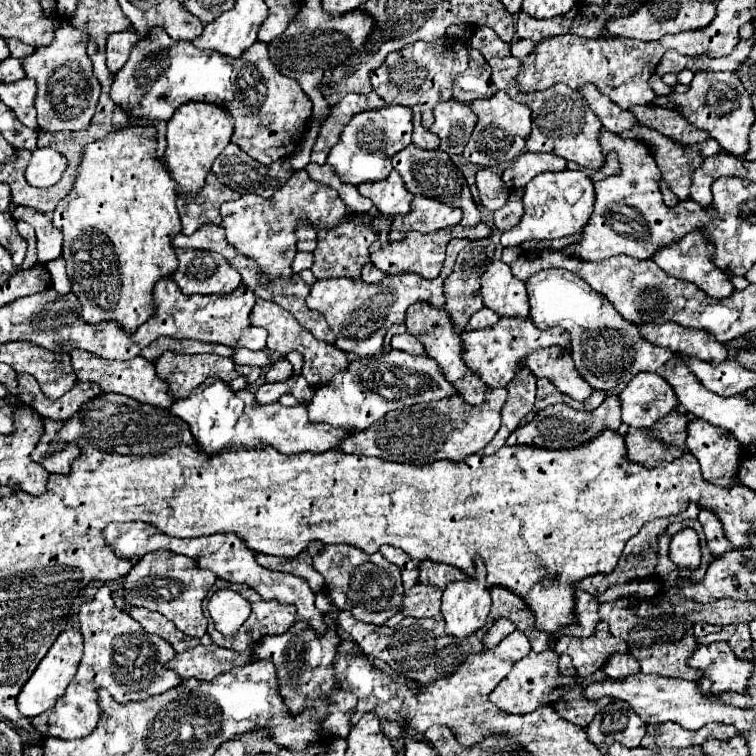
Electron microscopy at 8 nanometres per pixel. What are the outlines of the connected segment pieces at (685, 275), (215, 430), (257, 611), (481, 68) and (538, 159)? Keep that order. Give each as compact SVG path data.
M690 231L690 235L684 235L678 243L660 247L658 253L654 253L652 261L660 269L664 269L668 275L696 283L704 293L708 293L714 299L728 297L734 291L734 287L730 285L726 275L722 271L718 271L718 267L714 267L714 261L710 259L710 239L706 239L704 231Z
M222 379L206 381L196 387L190 397L174 401L170 413L188 423L196 443L206 453L218 453L228 447L254 447L262 441L286 455L302 451L322 453L338 447L340 439L350 433L326 423L312 423L308 419L304 403L298 403L294 407L284 407L280 403L260 405L254 401L254 395L250 391L232 391L232 387L228 387L228 383L222 383Z
M220 579L212 587L212 591L218 591L218 589L232 589L232 591L240 593L252 605L252 615L244 621L240 631L236 631L230 637L218 633L212 625L212 621L208 623L208 635L212 637L212 641L216 645L220 645L224 649L246 651L258 637L262 637L262 635L280 635L296 619L296 609L292 605L284 605L284 603L278 603L278 601L264 601L250 587L242 587L238 583L226 583L226 581Z
M470 49L470 67L462 73L460 81L454 81L454 99L470 103L474 99L486 99L494 93L490 83L490 67L478 49Z
M522 153L508 169L502 173L502 181L510 191L522 189L530 179L544 171L564 171L566 159L554 157L550 153Z

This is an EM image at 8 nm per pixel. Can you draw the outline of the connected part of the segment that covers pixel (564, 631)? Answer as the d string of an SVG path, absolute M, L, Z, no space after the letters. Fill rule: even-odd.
M576 589L574 593L574 617L576 623L558 627L550 637L556 639L560 635L574 635L574 637L590 637L594 633L598 619L598 609L596 609L596 597L592 597L586 591Z

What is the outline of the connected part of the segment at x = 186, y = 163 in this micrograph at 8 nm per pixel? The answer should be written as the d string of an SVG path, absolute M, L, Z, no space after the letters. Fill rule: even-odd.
M184 103L172 115L168 121L168 145L162 163L170 171L170 177L180 185L180 193L196 195L202 189L204 177L210 171L214 159L230 143L232 129L234 117L228 111L222 111L222 107L214 107L214 103Z

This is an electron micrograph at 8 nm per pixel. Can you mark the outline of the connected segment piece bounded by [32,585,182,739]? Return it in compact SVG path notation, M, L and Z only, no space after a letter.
M102 585L96 597L82 605L80 613L80 631L84 635L84 655L80 659L76 677L66 687L66 693L56 701L56 705L44 713L44 719L32 719L34 729L44 737L60 737L60 739L76 739L86 737L94 731L100 719L98 707L98 691L106 689L120 703L148 699L150 695L160 695L168 689L182 685L182 679L174 675L166 665L174 659L176 651L166 643L166 639L158 639L158 635L150 635L144 627L134 621L128 613L114 607L110 597L110 589Z

